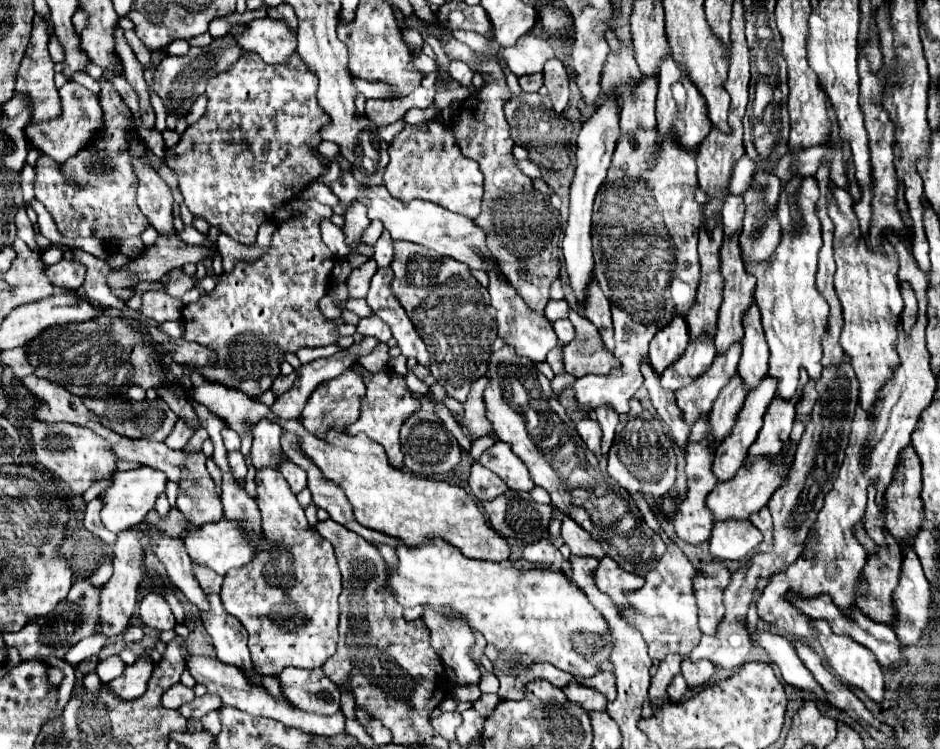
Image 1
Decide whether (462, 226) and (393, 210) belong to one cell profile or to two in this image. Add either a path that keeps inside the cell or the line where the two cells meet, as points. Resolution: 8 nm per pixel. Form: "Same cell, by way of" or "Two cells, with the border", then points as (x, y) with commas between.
Same cell, by way of (427, 218)

